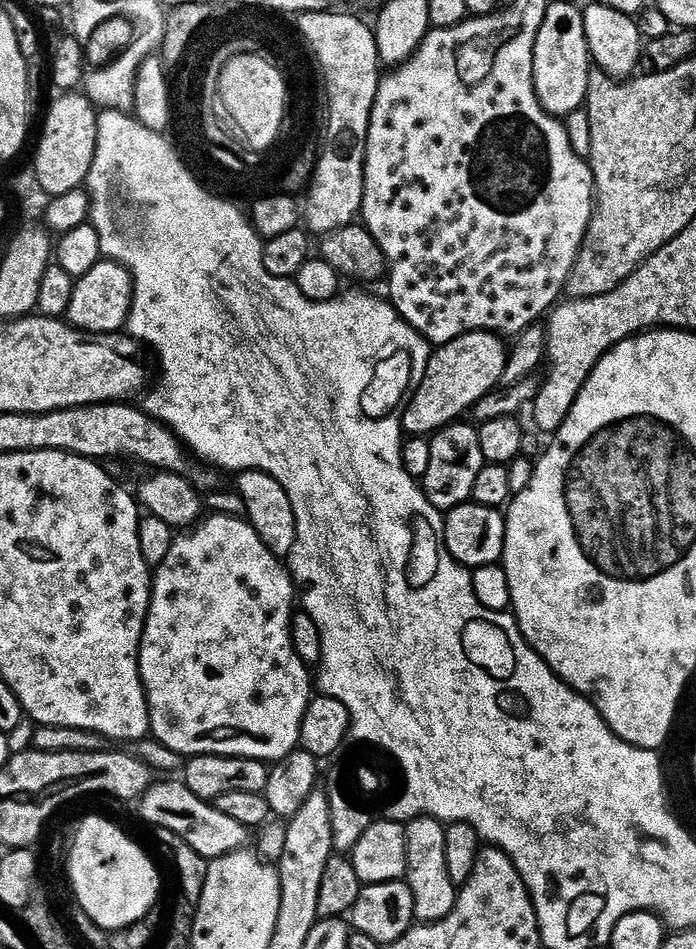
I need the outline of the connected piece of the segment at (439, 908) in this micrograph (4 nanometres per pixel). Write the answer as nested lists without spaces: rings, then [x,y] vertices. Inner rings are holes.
[[[420,816],[417,820],[407,821],[404,833],[406,834],[406,883],[410,886],[410,894],[414,894],[414,906],[416,907],[417,921],[425,924],[435,924],[438,920],[445,920],[454,910],[458,895],[458,885],[450,878],[450,870],[446,867],[446,824],[443,820],[435,820],[432,816]]]

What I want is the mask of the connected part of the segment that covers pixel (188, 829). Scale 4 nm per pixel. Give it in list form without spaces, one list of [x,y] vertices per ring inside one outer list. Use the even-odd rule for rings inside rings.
[[[168,778],[165,784],[153,783],[152,787],[140,797],[138,807],[140,816],[148,824],[157,824],[157,829],[178,834],[199,856],[206,861],[214,861],[231,852],[238,852],[249,847],[250,829],[242,822],[222,814],[215,803],[198,798],[179,779]]]

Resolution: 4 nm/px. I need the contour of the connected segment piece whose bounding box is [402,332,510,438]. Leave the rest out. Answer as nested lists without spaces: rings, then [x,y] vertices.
[[[468,332],[449,344],[439,345],[432,353],[420,389],[412,393],[411,404],[404,408],[405,433],[412,438],[428,438],[441,428],[457,423],[463,412],[471,413],[477,402],[503,381],[510,355],[509,345],[503,342],[494,332]]]

